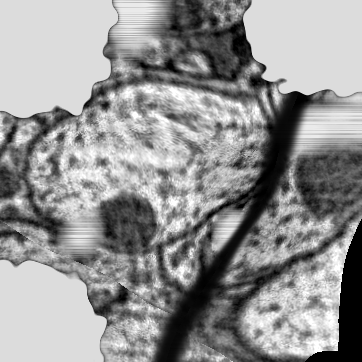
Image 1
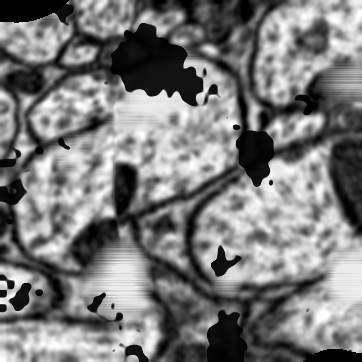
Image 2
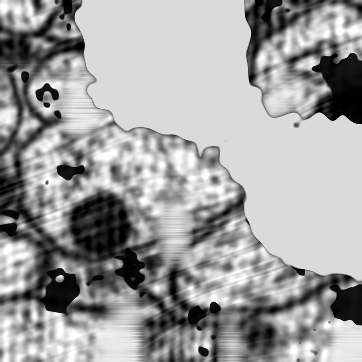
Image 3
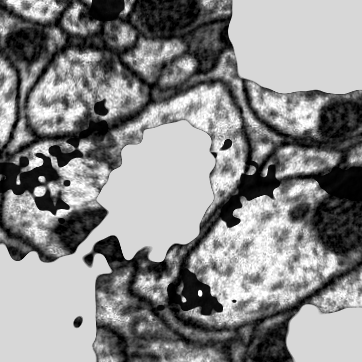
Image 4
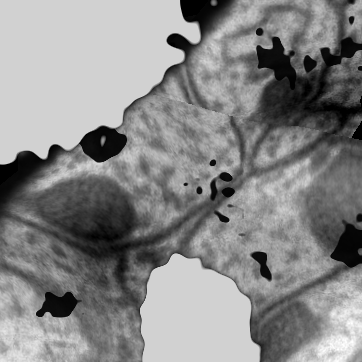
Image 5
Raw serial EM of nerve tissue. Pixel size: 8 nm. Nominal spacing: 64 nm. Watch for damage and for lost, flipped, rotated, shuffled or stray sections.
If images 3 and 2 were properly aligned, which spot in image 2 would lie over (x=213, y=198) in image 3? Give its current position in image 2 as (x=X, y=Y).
(x=208, y=160)

